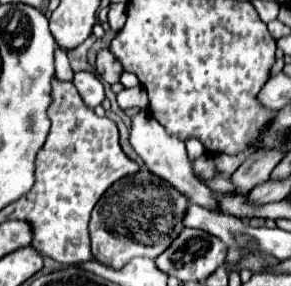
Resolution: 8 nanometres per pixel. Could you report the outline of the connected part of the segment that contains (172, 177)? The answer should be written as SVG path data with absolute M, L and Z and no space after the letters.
M136 113L132 117L132 129L130 129L130 143L134 147L134 151L142 157L142 161L146 163L146 167L166 179L170 185L174 185L180 193L184 193L192 203L196 205L202 205L206 209L218 209L216 207L216 199L212 199L210 195L210 189L206 185L202 185L196 177L194 177L194 171L192 171L192 161L188 159L188 153L186 153L186 147L184 147L184 141L168 135L168 131L164 131L164 127L160 123L156 123L156 119L152 119L152 115L148 113Z

